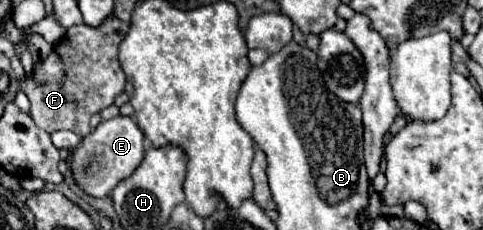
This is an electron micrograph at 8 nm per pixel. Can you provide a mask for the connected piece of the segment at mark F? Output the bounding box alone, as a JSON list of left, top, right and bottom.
[20,19,128,137]

